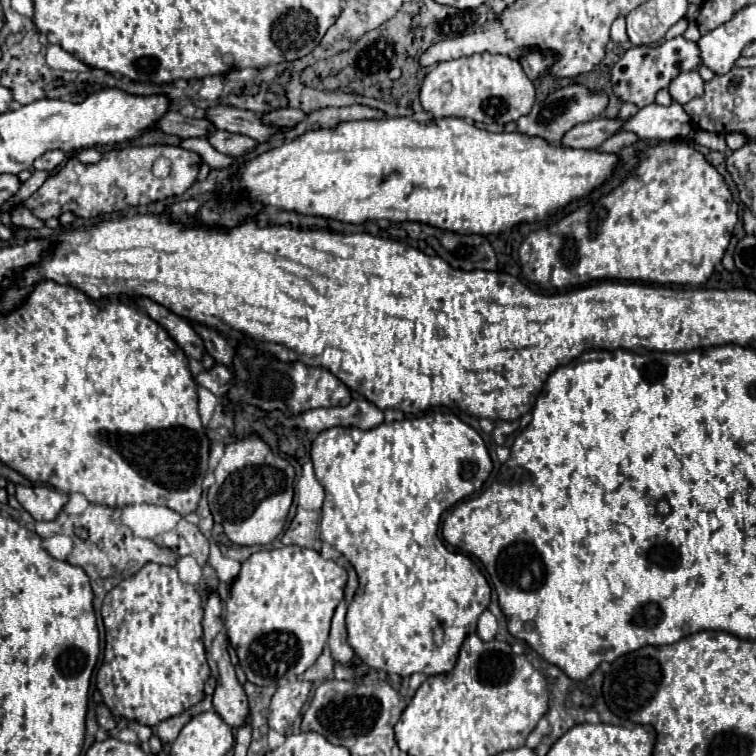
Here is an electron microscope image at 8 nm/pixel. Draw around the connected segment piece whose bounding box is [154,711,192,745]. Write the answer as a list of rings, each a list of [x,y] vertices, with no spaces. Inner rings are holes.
[[[186,711],[186,713],[180,713],[178,717],[170,717],[170,719],[166,719],[166,721],[162,721],[154,731],[156,731],[156,735],[160,737],[160,741],[166,745],[166,743],[172,743],[174,741],[174,737],[178,737],[178,733],[180,733],[180,729],[182,729],[182,725],[186,725],[186,721],[190,721],[190,713]]]

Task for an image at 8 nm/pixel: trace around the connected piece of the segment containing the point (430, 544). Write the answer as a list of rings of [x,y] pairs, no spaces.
[[[440,411],[427,412],[421,417],[413,419],[404,419],[404,421],[392,421],[392,423],[380,423],[378,427],[370,429],[370,431],[360,431],[356,427],[334,427],[334,429],[326,429],[322,431],[316,441],[312,443],[310,449],[310,457],[314,463],[314,471],[316,471],[316,479],[320,481],[320,485],[326,491],[326,499],[324,499],[324,507],[322,507],[322,521],[320,521],[320,539],[324,535],[324,541],[328,545],[332,545],[334,549],[338,549],[356,569],[358,575],[358,591],[352,599],[352,603],[348,605],[348,613],[346,613],[346,629],[348,629],[348,645],[354,649],[354,653],[362,659],[362,663],[366,663],[368,667],[376,669],[376,671],[386,671],[386,673],[396,673],[400,677],[410,677],[412,673],[424,673],[424,675],[440,675],[440,673],[448,673],[450,669],[454,669],[456,659],[458,659],[458,651],[462,641],[476,629],[478,617],[482,615],[482,611],[488,607],[490,603],[490,585],[486,581],[486,577],[480,573],[478,567],[474,567],[474,563],[462,555],[462,553],[452,553],[444,547],[444,543],[438,539],[438,523],[440,523],[440,515],[450,509],[452,505],[456,505],[458,501],[462,501],[464,497],[470,497],[472,493],[480,491],[484,481],[490,475],[490,457],[488,457],[488,449],[482,441],[482,437],[466,423],[462,423],[456,415],[452,413],[440,413]]]

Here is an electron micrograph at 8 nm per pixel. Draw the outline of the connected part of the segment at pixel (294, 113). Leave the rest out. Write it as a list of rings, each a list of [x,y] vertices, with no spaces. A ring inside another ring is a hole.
[[[276,109],[264,115],[264,119],[278,127],[294,127],[306,119],[306,113],[302,109]]]

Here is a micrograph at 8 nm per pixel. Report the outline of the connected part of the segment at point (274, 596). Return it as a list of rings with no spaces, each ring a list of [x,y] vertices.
[[[298,545],[264,549],[250,555],[242,563],[238,577],[232,581],[230,587],[230,599],[226,601],[224,627],[248,681],[252,681],[254,685],[274,685],[274,679],[280,677],[292,681],[314,665],[326,645],[330,617],[334,615],[336,605],[342,601],[346,579],[346,569],[330,559],[324,559],[318,551],[302,549]]]

